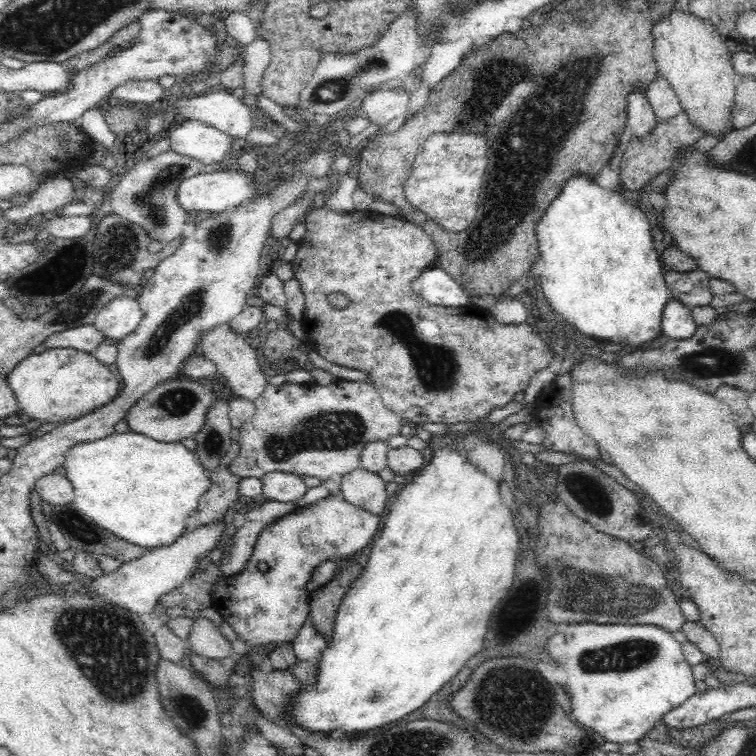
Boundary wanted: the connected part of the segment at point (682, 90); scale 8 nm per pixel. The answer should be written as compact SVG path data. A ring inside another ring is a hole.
M674 7L663 21L652 26L652 37L657 70L672 85L689 124L703 136L724 138L732 132L731 110L739 77L730 61L734 52L726 47L715 27L689 11Z

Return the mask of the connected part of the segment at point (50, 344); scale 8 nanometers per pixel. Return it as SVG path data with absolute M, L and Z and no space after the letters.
M86 324L64 332L52 333L43 343L44 348L48 349L76 349L91 353L100 343L107 341L102 331L96 330L93 324Z

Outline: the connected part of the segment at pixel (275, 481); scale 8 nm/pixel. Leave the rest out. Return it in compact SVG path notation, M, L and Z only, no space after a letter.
M275 472L262 478L263 495L267 501L280 503L295 502L308 489L302 476Z

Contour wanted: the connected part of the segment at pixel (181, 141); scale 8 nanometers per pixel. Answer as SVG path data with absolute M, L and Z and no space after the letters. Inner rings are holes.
M184 121L168 138L170 150L192 157L205 165L220 162L232 148L232 140L229 140L228 136L202 121Z

